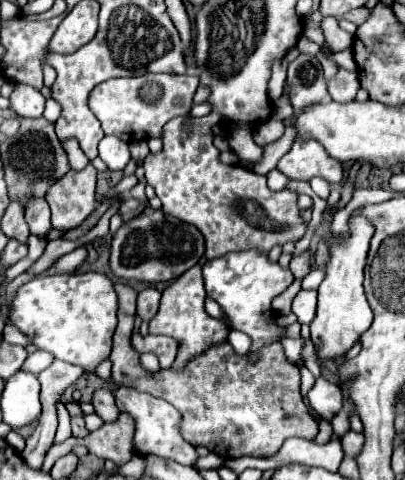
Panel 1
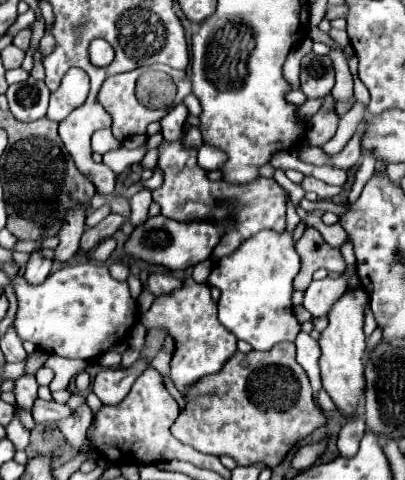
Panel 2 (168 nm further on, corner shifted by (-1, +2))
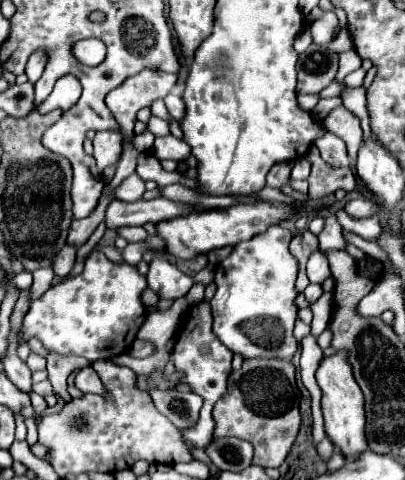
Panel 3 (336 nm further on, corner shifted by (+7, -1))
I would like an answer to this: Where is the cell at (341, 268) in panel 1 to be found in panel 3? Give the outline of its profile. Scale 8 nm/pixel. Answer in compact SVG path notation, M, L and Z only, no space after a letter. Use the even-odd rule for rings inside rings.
M338 350L332 356L322 358L318 368L318 386L322 390L322 412L324 412L324 428L326 436L334 442L334 446L346 456L354 458L368 448L364 440L364 396L360 386L354 380L352 366L348 362L348 352Z

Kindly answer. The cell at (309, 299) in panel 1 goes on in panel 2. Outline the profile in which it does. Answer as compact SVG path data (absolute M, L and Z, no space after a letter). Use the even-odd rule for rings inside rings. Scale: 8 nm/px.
M348 267L338 279L322 279L322 281L312 281L310 287L306 289L306 297L304 297L304 307L314 315L314 317L324 317L328 313L328 309L334 305L336 297L342 297L346 287L348 287L348 279L354 273L354 267Z

